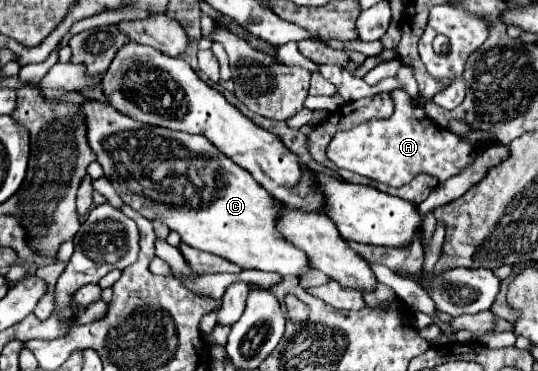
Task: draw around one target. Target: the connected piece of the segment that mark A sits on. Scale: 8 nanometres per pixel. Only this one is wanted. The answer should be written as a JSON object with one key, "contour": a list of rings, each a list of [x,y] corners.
{"contour":[[[394,90],[394,100],[396,110],[390,118],[372,118],[350,130],[336,132],[326,148],[326,154],[338,168],[356,172],[392,188],[400,188],[412,182],[418,174],[432,174],[438,182],[446,182],[474,160],[474,148],[468,142],[462,142],[456,134],[430,122],[422,106],[414,104],[404,90]]]}

